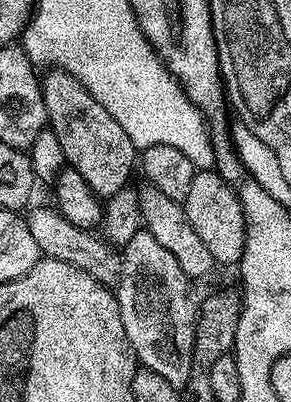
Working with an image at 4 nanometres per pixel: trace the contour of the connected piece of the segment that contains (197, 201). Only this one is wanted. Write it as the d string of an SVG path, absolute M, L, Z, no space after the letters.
M196 170L193 185L189 185L189 197L183 199L183 208L189 217L189 225L201 237L201 242L209 248L209 253L216 264L238 264L243 255L247 230L245 229L245 213L237 193L214 170Z

